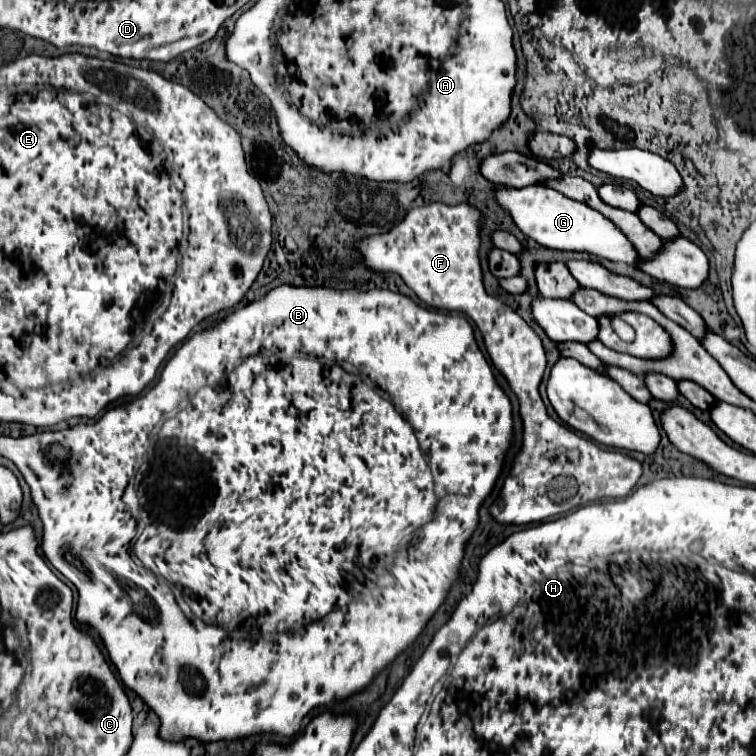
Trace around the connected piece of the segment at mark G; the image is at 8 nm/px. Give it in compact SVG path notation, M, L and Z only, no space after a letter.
M497 186L497 202L513 216L519 230L533 238L537 244L567 252L587 252L611 262L623 262L637 266L643 258L631 246L629 238L601 212L563 196L561 192L547 186L527 186L527 188L507 188Z

